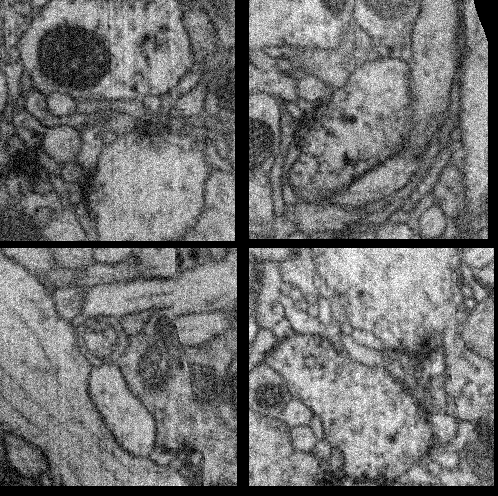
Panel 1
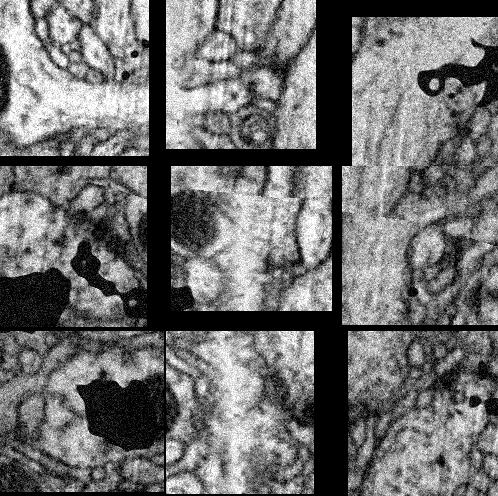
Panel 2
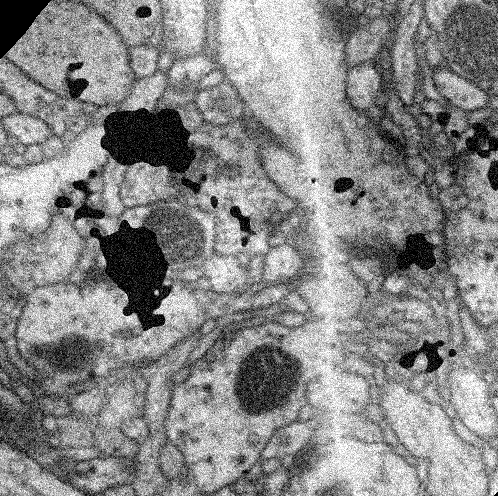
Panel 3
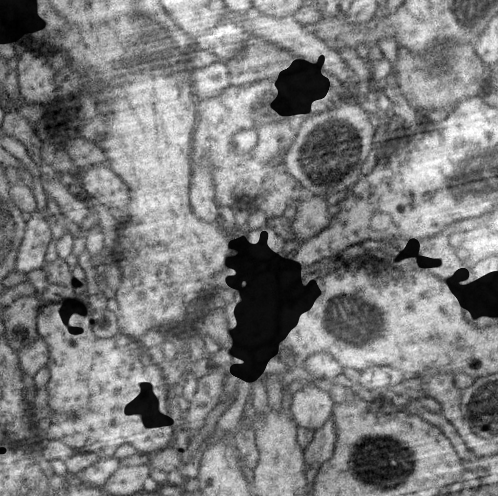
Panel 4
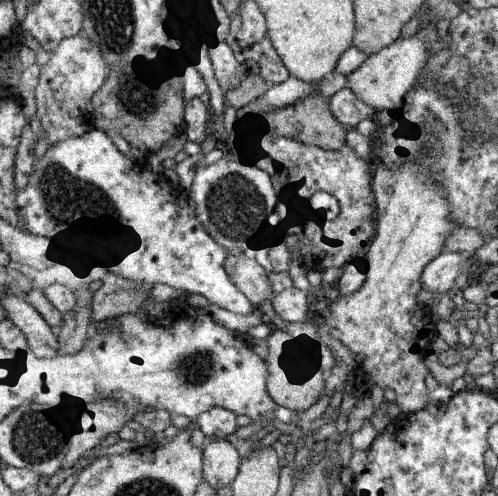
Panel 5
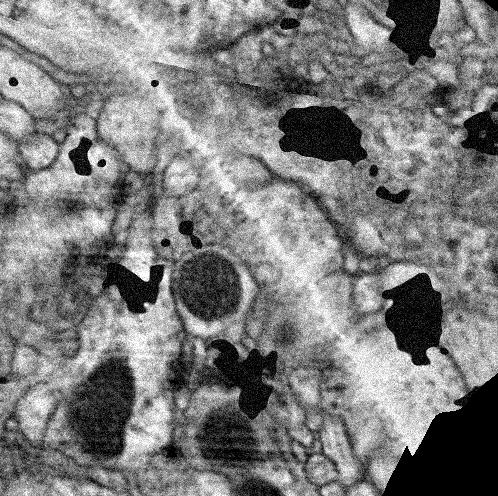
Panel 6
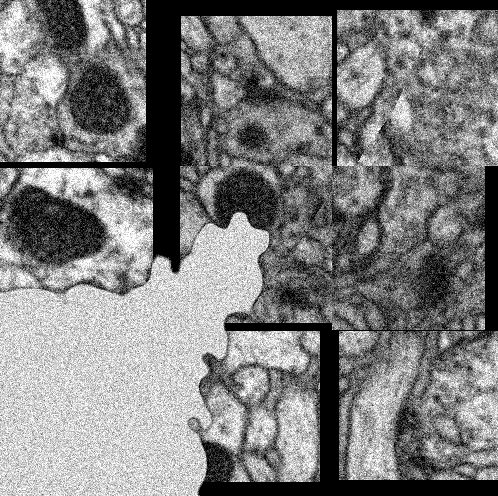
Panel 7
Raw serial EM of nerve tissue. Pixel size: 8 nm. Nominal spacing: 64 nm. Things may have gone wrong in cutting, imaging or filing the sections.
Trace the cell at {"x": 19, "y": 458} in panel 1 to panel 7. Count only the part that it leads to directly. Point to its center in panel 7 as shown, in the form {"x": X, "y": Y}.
{"x": 446, "y": 224}

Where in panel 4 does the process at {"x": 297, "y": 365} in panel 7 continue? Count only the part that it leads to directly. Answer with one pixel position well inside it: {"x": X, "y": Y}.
{"x": 361, "y": 316}

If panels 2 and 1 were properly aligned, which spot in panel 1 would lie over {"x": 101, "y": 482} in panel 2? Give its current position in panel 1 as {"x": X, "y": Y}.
{"x": 150, "y": 110}

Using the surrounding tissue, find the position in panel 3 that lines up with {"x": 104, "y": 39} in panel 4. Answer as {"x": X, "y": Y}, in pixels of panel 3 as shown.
{"x": 274, "y": 2}

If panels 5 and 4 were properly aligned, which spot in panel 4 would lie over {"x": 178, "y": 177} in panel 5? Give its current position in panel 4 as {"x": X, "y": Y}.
{"x": 390, "y": 132}

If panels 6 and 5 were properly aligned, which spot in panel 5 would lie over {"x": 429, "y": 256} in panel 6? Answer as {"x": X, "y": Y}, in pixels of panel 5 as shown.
{"x": 413, "y": 88}

